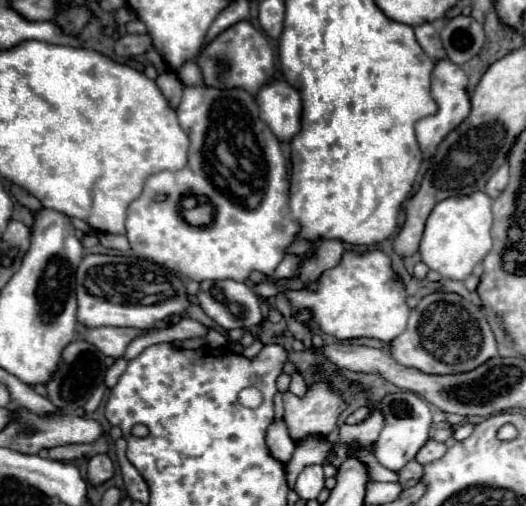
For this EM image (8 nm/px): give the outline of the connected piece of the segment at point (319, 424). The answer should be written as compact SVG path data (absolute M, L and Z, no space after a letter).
M315 380L307 392L303 396L295 396L293 392L283 392L283 404L285 404L285 414L283 414L283 420L287 424L287 430L289 430L289 436L299 442L303 440L305 436L319 436L319 438L325 438L327 434L331 434L337 424L339 424L339 416L343 410L347 410L349 402L345 402L345 396L343 394L337 394L331 386L329 380Z

